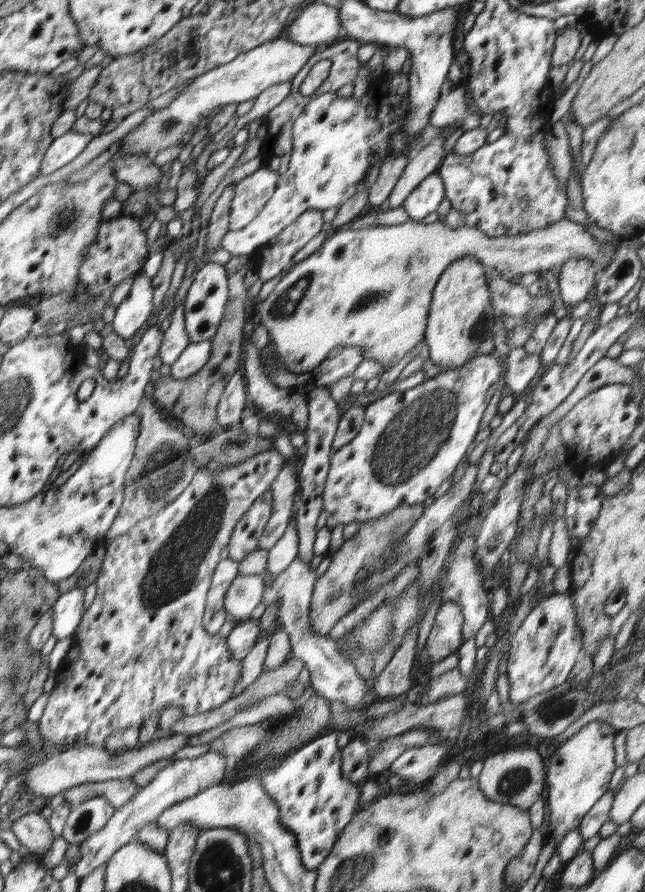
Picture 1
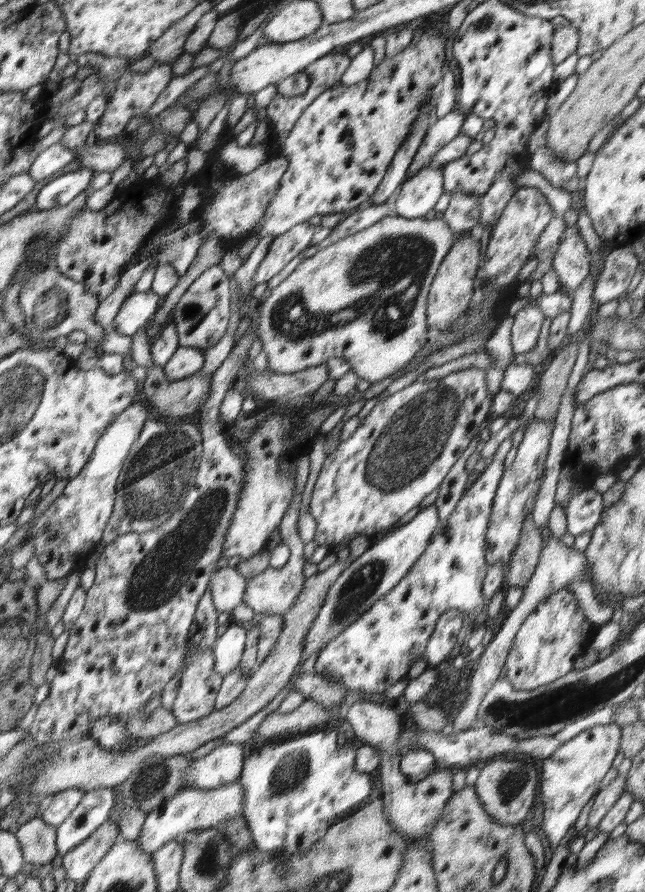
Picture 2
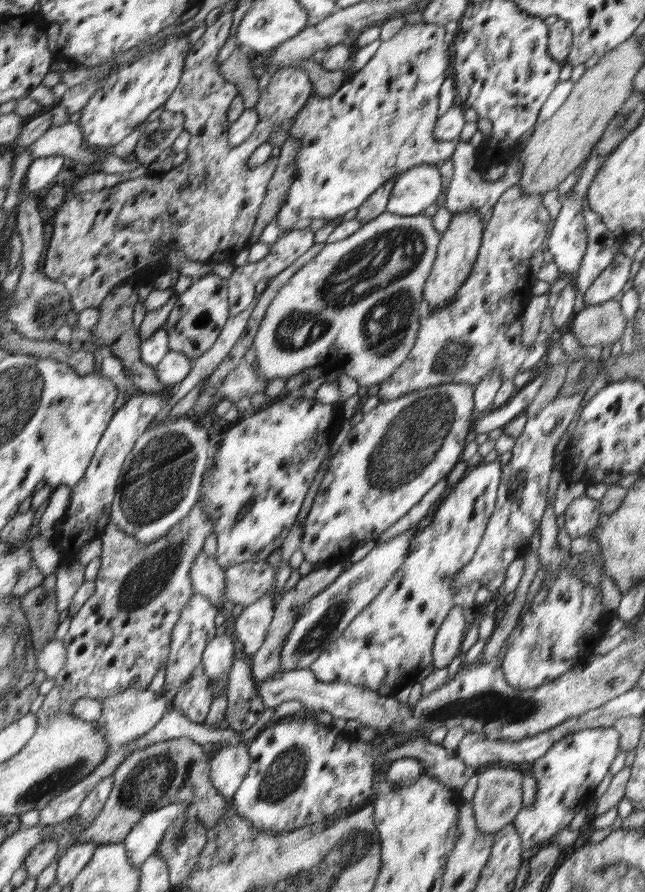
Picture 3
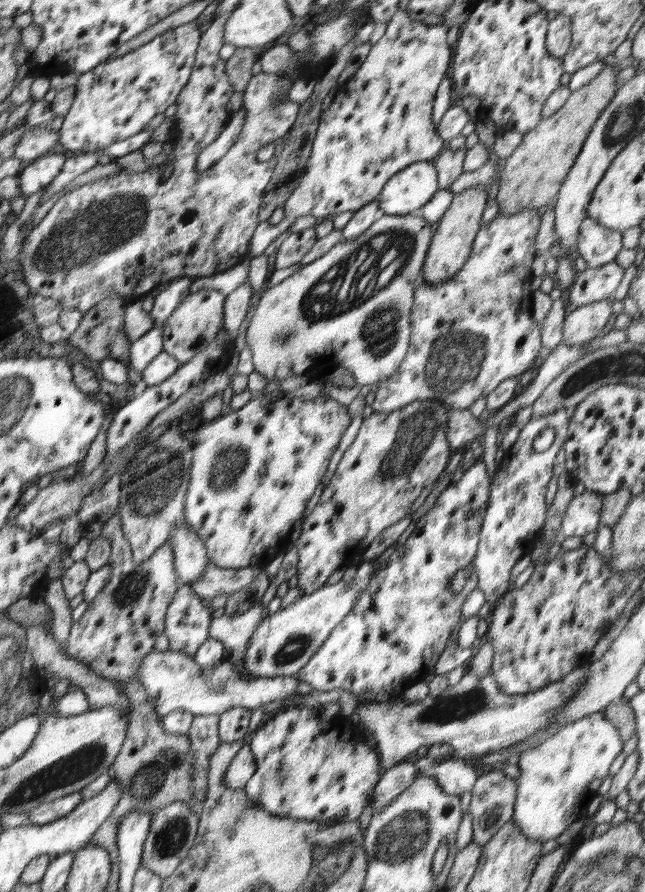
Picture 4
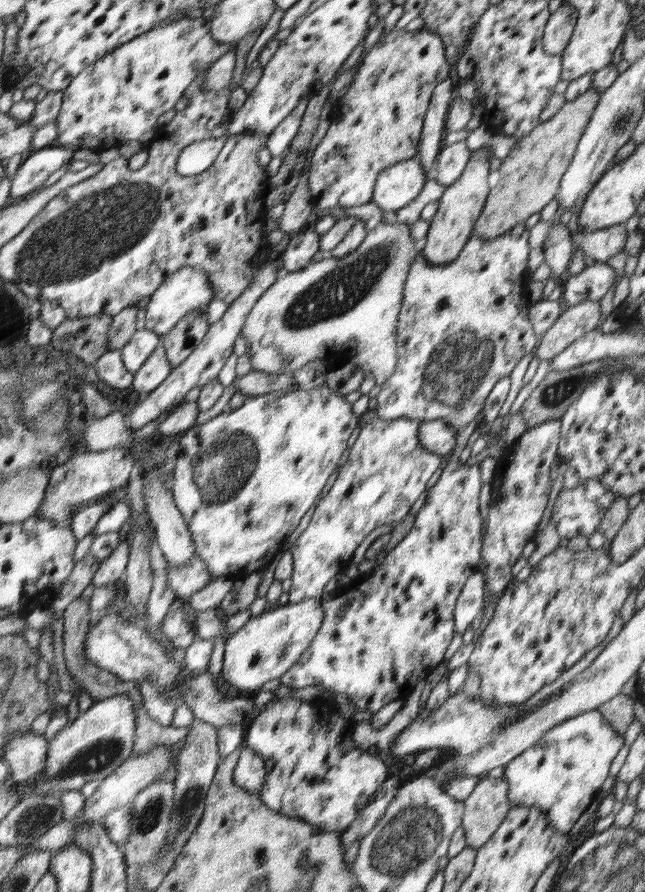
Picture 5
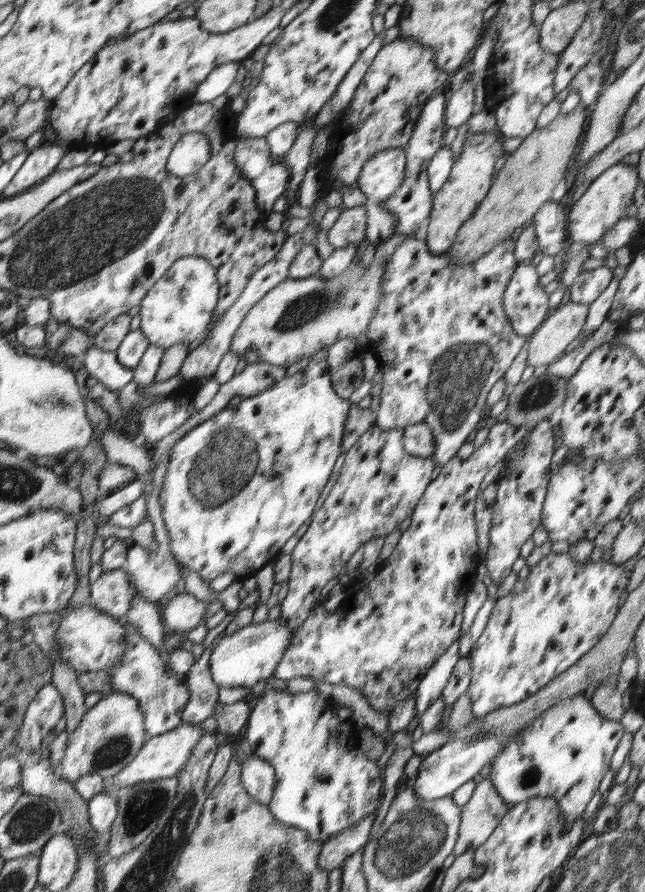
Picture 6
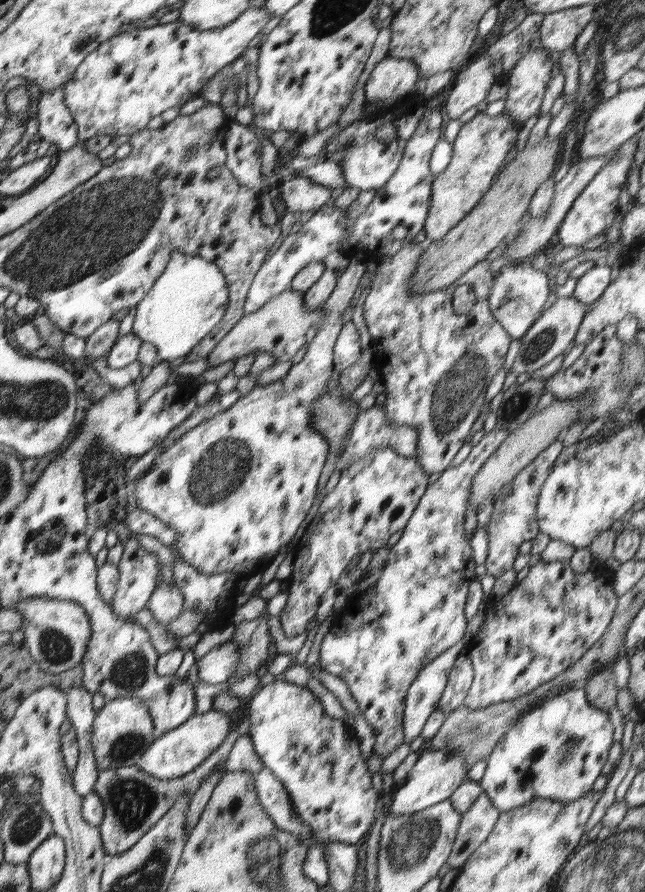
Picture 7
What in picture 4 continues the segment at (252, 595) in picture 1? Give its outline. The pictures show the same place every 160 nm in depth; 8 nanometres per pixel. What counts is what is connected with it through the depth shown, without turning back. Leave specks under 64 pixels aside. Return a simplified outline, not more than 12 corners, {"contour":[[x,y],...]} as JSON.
{"contour":[[186,526],[171,544],[178,582],[191,584],[210,563],[205,544]]}

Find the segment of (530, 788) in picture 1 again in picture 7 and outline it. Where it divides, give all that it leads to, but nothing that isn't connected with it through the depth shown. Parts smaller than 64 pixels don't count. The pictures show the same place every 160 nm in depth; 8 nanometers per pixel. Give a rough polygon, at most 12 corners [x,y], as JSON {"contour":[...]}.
{"contour":[[482,795],[462,814],[447,862],[461,868],[500,813]]}

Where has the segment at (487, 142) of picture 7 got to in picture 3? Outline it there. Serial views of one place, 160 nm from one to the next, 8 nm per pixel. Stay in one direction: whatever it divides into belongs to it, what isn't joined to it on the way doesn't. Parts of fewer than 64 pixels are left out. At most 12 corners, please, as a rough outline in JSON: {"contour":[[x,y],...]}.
{"contour":[[451,218],[423,289],[430,308],[458,294],[476,262],[482,220]]}

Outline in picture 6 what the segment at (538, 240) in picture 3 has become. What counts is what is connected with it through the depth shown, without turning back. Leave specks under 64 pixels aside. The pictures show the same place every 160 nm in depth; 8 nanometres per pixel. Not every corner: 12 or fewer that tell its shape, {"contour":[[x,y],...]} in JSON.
{"contour":[[422,235],[367,332],[374,424],[424,422],[444,466],[529,336],[509,237],[472,264]]}

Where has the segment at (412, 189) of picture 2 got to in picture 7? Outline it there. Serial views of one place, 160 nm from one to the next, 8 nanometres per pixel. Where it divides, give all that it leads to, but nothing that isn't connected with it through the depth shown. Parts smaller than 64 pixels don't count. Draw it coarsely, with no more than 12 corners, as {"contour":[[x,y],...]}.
{"contour":[[374,138],[340,162],[348,187],[382,188],[407,142]]}

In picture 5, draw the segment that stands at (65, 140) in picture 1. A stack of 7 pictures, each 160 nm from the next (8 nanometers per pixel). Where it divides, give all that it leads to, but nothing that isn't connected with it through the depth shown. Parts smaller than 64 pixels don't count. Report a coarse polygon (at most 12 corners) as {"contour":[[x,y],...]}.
{"contour":[[47,146],[24,156],[10,201],[38,191],[72,160],[76,147]]}

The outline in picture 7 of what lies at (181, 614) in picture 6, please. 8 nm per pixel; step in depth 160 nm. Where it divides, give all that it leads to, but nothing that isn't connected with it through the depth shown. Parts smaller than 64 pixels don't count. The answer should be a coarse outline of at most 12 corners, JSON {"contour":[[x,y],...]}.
{"contour":[[162,580],[147,609],[167,626],[179,617],[184,595]]}

